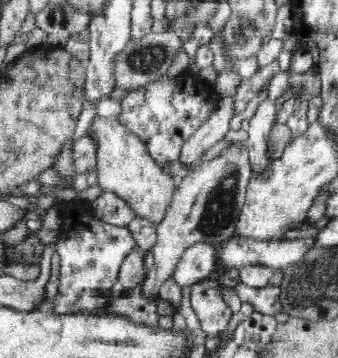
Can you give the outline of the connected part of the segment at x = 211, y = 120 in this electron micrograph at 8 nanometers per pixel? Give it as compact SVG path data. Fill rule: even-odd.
M236 94L218 101L210 117L184 141L180 153L180 163L195 165L200 157L218 141L222 141L230 131L230 119L236 115Z

